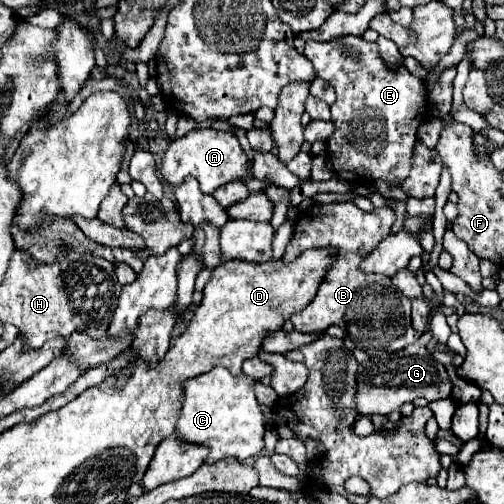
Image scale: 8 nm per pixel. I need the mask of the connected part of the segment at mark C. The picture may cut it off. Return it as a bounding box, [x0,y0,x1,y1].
[177,367,263,463]

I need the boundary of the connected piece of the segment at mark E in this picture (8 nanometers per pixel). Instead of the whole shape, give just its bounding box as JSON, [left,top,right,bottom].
[305,35,427,187]

